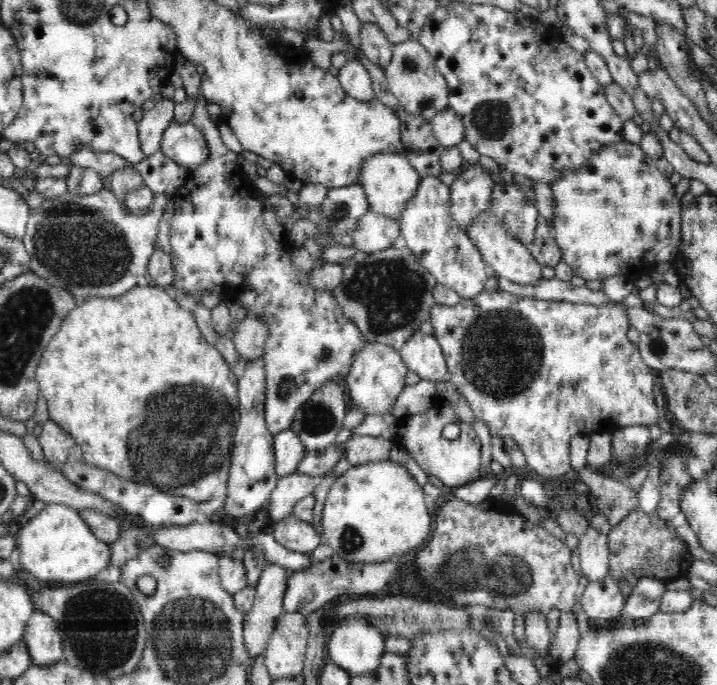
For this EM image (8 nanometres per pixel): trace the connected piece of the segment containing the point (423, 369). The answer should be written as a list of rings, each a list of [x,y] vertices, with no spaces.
[[[418,330],[398,352],[407,368],[421,379],[434,383],[451,380],[442,348],[434,336]]]

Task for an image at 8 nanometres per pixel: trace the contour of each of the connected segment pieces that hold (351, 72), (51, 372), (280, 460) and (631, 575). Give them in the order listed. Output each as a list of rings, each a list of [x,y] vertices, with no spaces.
[[[348,59],[346,64],[335,73],[348,96],[358,101],[371,101],[375,98],[370,73],[360,61]]]
[[[151,285],[134,286],[126,290],[126,294],[118,298],[92,298],[75,307],[62,322],[61,330],[56,332],[53,340],[47,345],[46,351],[36,368],[36,381],[40,386],[42,396],[47,400],[50,420],[67,430],[83,451],[84,462],[103,468],[125,479],[133,479],[140,484],[151,484],[158,490],[183,496],[196,502],[204,502],[213,498],[226,498],[227,480],[231,452],[233,451],[234,435],[240,420],[238,410],[239,375],[224,361],[221,353],[204,339],[189,303],[186,303],[176,293],[163,287]]]
[[[290,429],[274,435],[273,452],[278,478],[296,473],[298,463],[307,453],[304,445],[300,443],[299,436]]]
[[[631,511],[607,535],[609,575],[615,581],[624,578],[632,587],[642,577],[663,579],[666,582],[686,578],[694,560],[684,541],[677,535],[676,527],[653,512]]]

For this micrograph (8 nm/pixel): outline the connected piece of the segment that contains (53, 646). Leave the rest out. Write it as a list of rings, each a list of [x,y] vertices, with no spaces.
[[[34,609],[26,624],[23,640],[34,665],[48,666],[64,660],[58,626],[45,612]]]

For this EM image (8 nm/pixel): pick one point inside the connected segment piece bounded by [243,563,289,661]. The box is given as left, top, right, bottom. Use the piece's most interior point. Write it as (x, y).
(259, 622)

